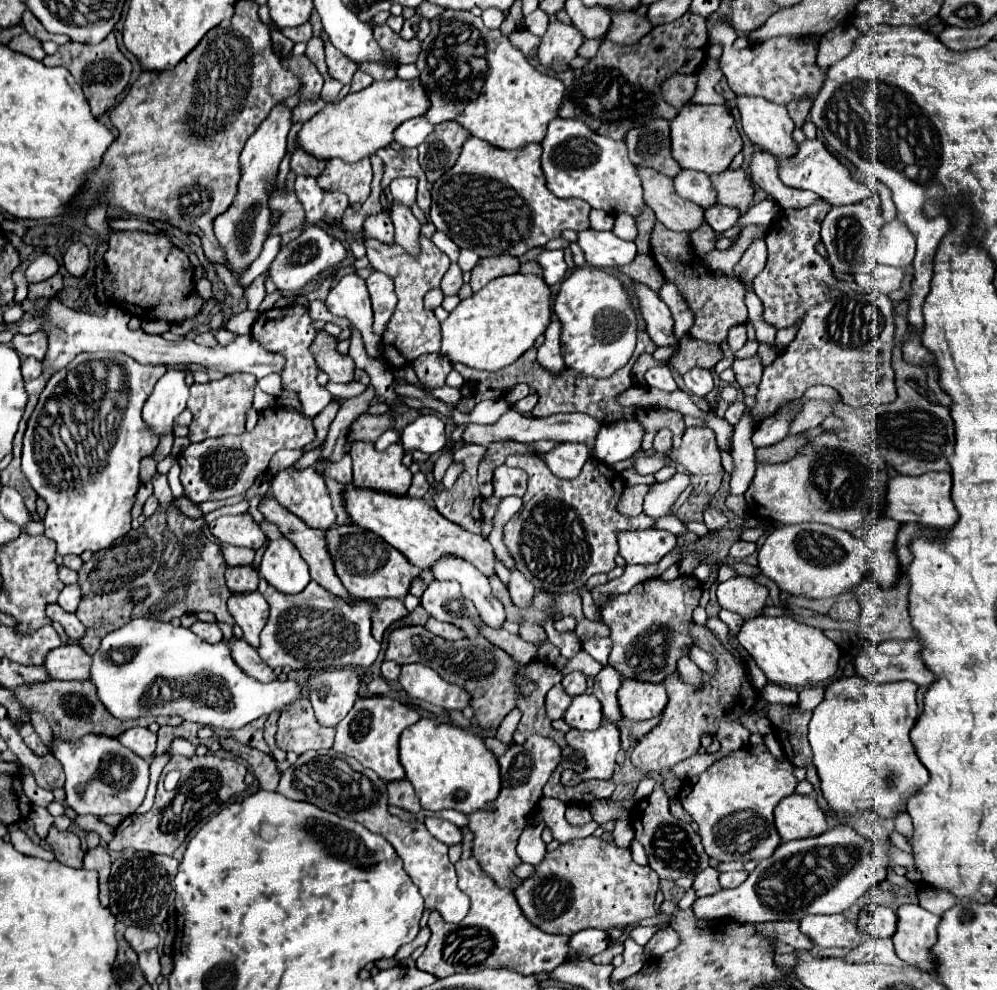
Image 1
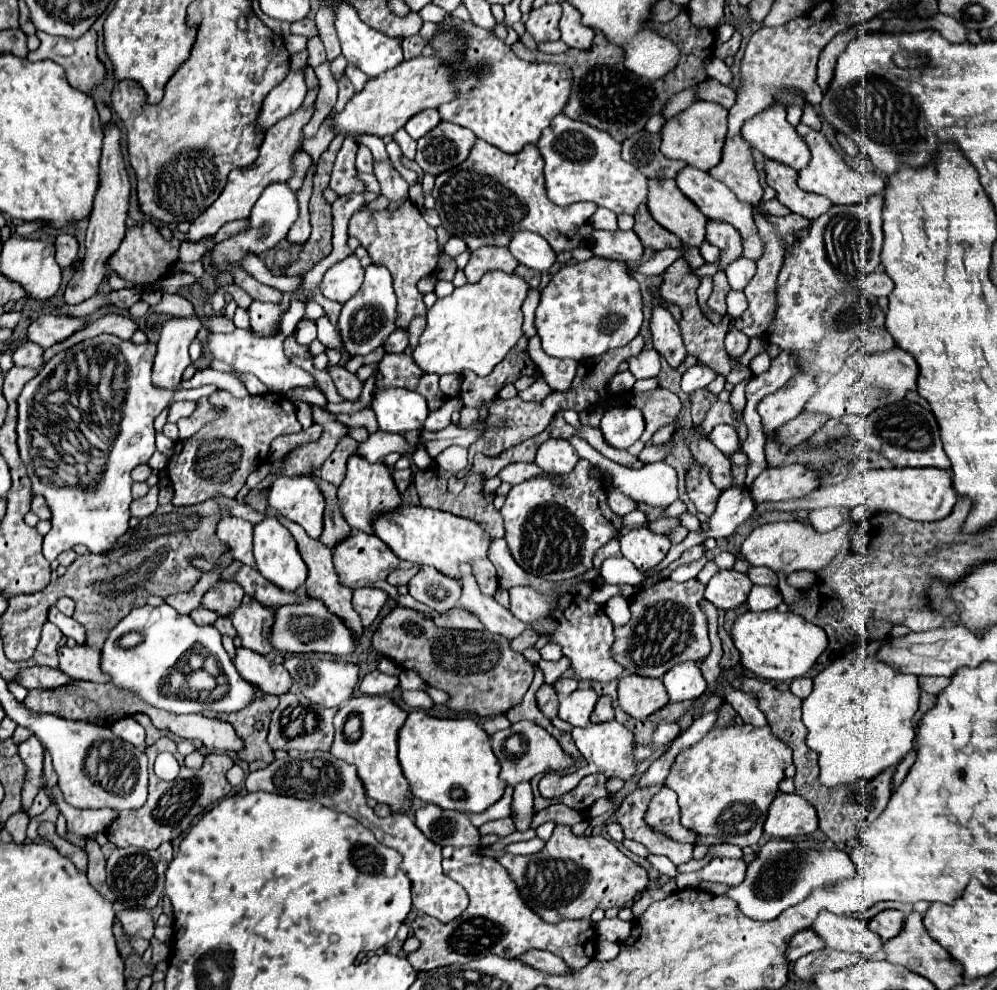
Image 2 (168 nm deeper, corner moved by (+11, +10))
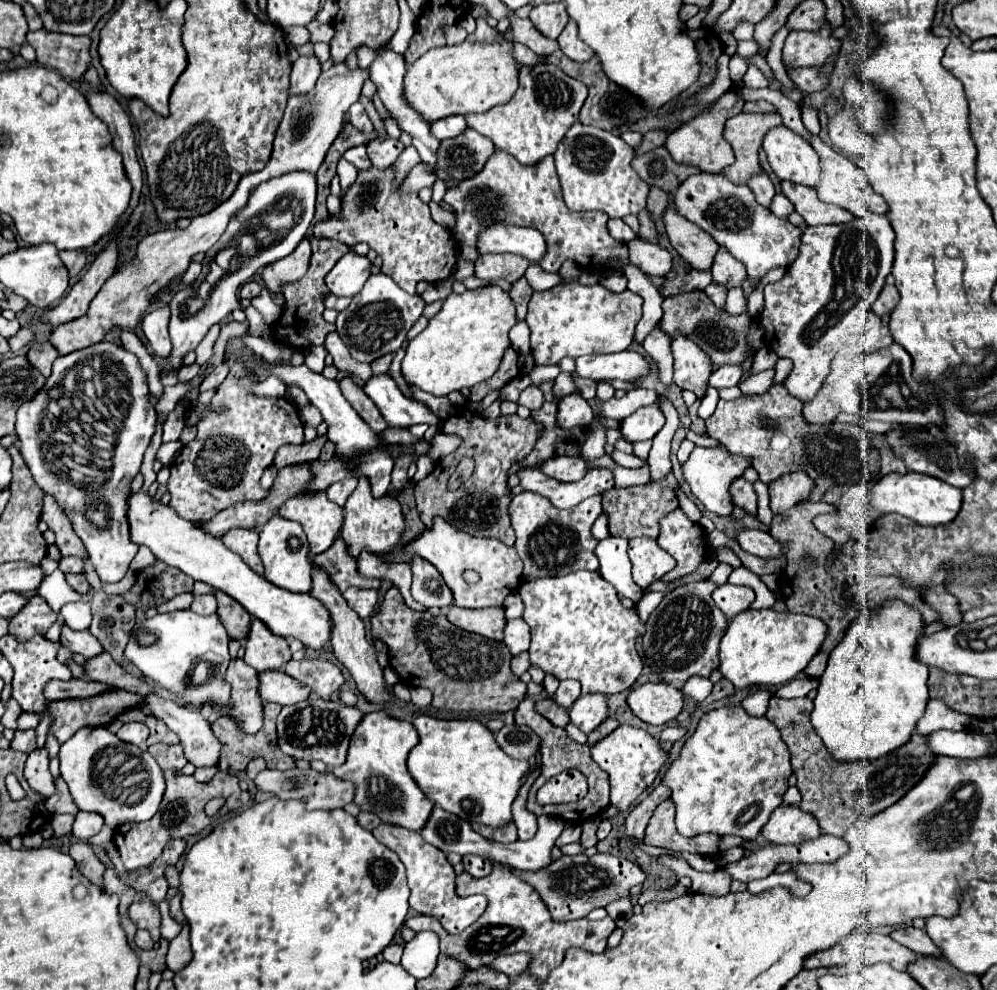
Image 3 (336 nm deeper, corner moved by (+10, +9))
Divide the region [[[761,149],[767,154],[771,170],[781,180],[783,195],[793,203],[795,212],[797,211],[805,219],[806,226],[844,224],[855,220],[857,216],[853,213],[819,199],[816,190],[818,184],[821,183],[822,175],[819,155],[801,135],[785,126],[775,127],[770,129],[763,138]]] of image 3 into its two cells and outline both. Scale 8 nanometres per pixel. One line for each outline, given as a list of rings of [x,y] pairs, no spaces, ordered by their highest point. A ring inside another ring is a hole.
[[[779,126],[763,138],[762,150],[767,154],[771,170],[781,181],[817,188],[822,170],[819,155],[806,139],[795,131]]]
[[[781,181],[780,184],[783,195],[793,203],[795,212],[805,219],[806,226],[844,224],[857,217],[842,207],[821,201],[816,188],[791,181]]]

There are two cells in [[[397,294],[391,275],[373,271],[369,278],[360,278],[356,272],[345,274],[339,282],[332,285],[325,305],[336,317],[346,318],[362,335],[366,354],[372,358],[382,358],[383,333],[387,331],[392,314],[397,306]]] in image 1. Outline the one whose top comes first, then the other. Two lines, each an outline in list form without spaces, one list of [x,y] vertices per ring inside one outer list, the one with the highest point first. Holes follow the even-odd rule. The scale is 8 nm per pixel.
[[[373,271],[366,278],[366,284],[373,309],[372,332],[382,338],[398,302],[393,278],[391,275]]]
[[[356,272],[345,274],[332,285],[327,295],[327,310],[336,317],[346,318],[362,335],[366,354],[382,358],[382,339],[372,332],[373,309],[366,279]]]

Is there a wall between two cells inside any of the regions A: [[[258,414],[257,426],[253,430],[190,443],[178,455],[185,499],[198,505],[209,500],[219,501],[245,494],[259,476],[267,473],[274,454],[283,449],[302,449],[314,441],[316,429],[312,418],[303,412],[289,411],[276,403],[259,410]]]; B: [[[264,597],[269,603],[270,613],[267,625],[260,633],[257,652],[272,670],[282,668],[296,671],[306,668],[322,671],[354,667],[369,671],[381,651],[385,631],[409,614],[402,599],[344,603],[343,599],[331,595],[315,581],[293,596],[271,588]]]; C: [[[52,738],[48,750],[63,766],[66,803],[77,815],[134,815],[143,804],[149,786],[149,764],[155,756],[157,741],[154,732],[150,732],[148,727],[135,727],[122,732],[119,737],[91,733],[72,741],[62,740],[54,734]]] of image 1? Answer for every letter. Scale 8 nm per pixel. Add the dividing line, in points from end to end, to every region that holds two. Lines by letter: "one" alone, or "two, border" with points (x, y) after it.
A: one
B: two, border (376, 601), (369, 617), (372, 635), (380, 643)
C: two, border (118, 737), (117, 739), (123, 745), (133, 750), (140, 757), (149, 760)

